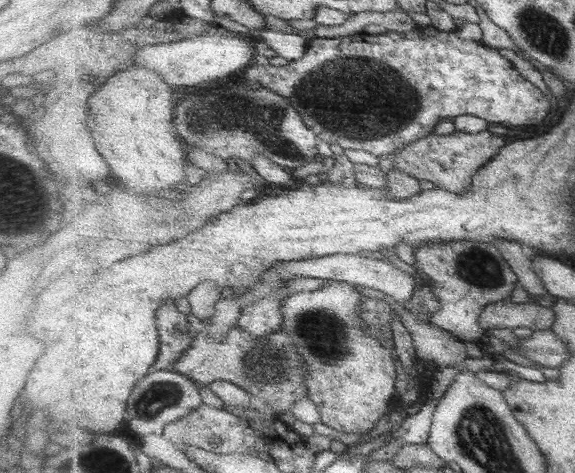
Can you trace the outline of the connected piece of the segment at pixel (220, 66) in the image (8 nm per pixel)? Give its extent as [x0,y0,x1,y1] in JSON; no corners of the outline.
[131,26,257,89]

